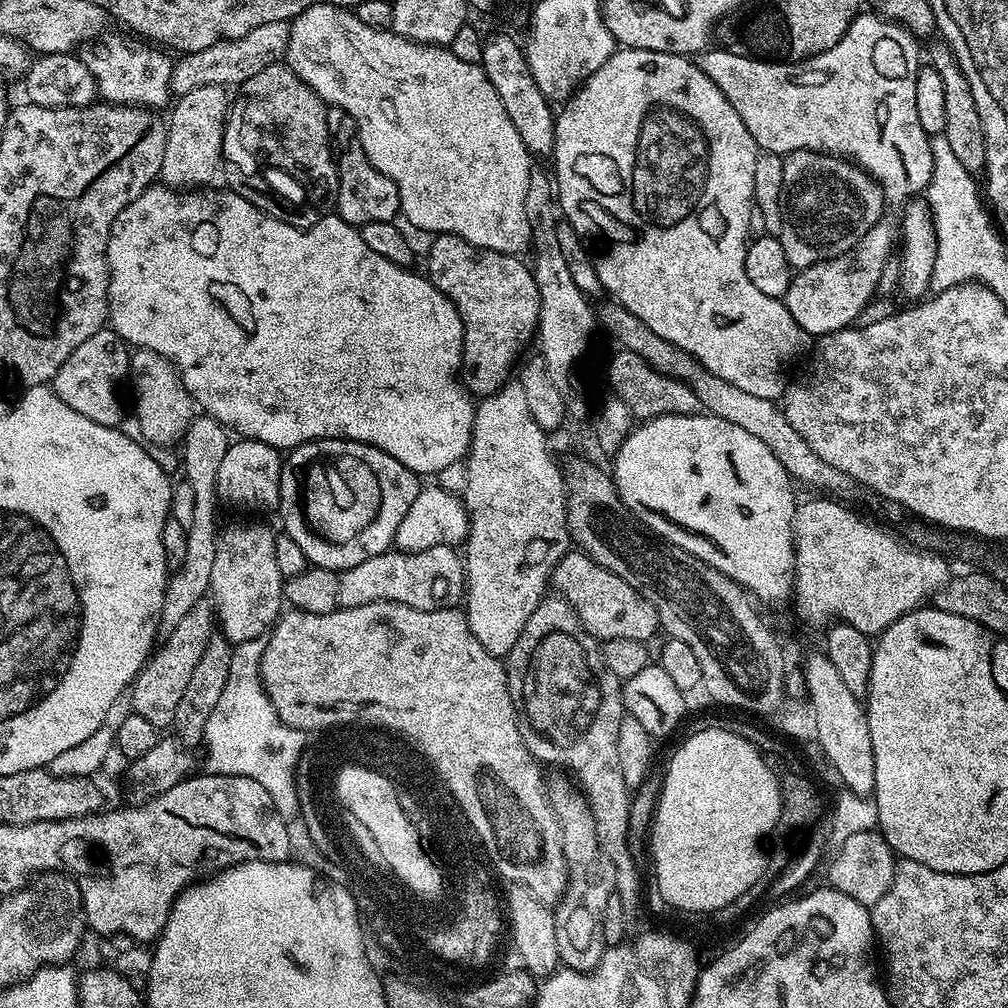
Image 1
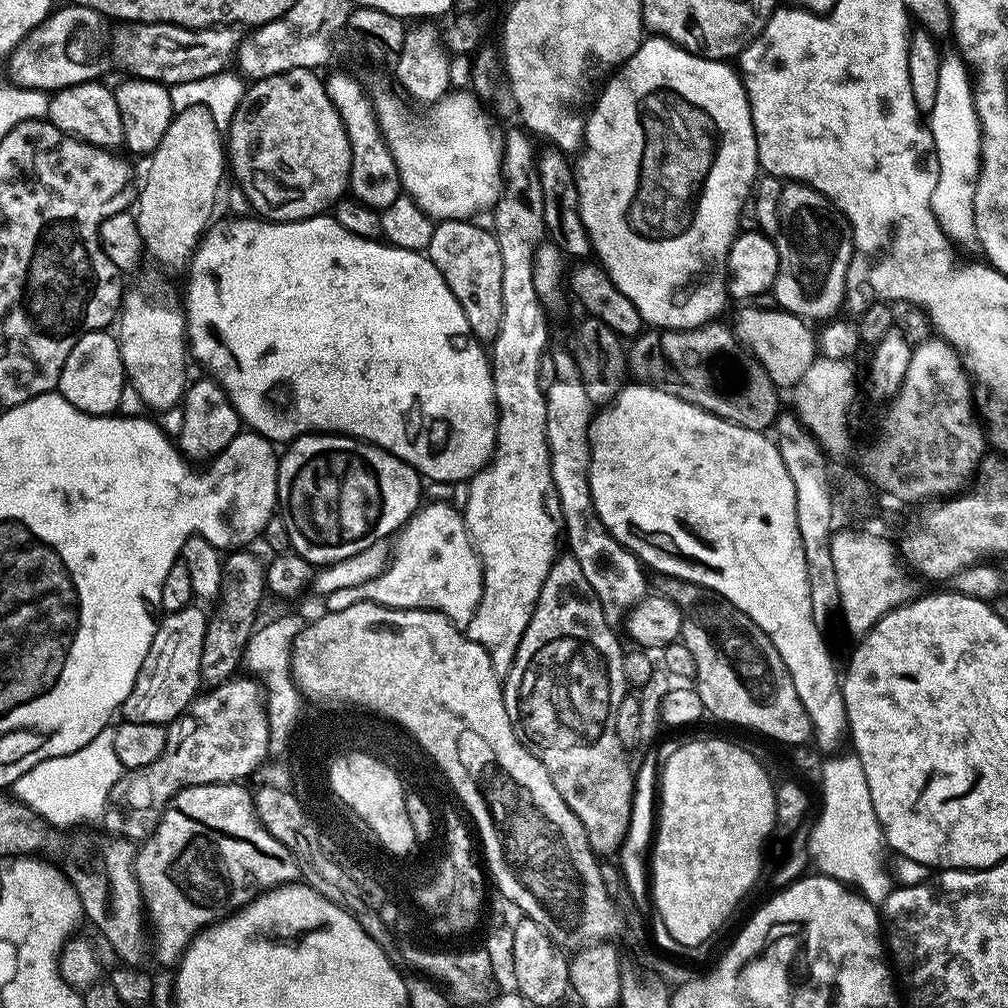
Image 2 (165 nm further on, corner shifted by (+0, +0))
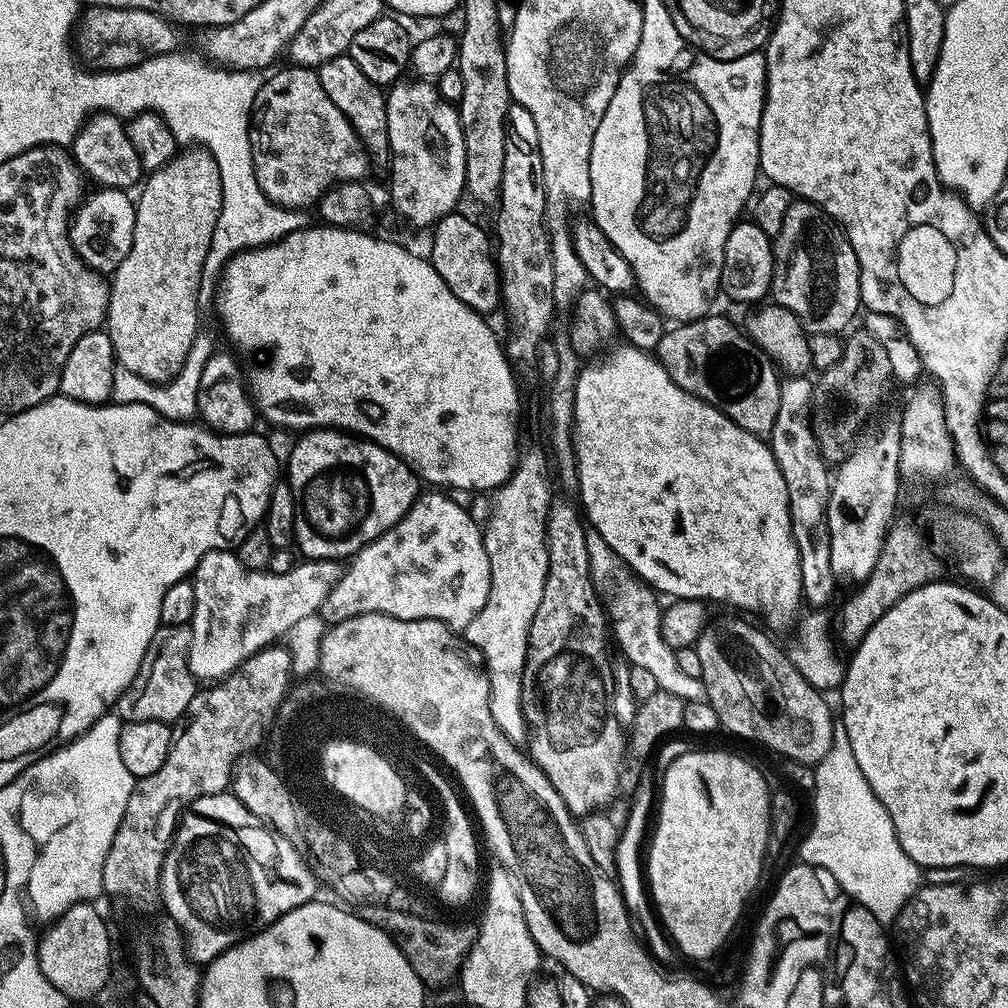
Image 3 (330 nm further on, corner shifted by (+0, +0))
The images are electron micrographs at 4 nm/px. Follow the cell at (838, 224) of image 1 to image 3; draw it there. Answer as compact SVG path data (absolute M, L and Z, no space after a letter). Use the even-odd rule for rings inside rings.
M799 198L793 199L790 210L786 210L786 219L782 221L782 230L774 238L772 253L774 254L774 270L772 271L771 299L776 304L792 312L793 315L799 317L801 326L808 334L830 335L842 333L843 328L855 318L856 311L861 311L862 308L860 303L860 267L858 266L858 258L854 254L854 246L850 246L843 228L835 220L830 219L816 204L811 204L808 200Z

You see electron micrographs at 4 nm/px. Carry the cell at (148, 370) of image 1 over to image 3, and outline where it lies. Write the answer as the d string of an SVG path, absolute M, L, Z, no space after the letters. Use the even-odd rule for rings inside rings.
M199 146L181 151L166 166L151 173L139 192L140 200L138 196L135 201L132 245L126 258L122 258L110 276L106 331L119 367L147 380L167 382L179 374L194 352L192 343L196 340L196 327L200 324L202 266L222 210L222 178L218 174L218 162L214 162L209 152Z

